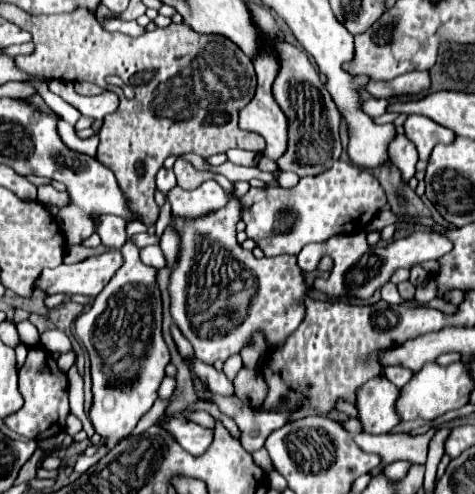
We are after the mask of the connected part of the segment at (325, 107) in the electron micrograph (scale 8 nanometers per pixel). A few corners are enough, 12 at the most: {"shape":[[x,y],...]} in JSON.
{"shape":[[276,43],[274,97],[290,119],[276,163],[300,177],[342,155],[340,113],[306,51]]}

